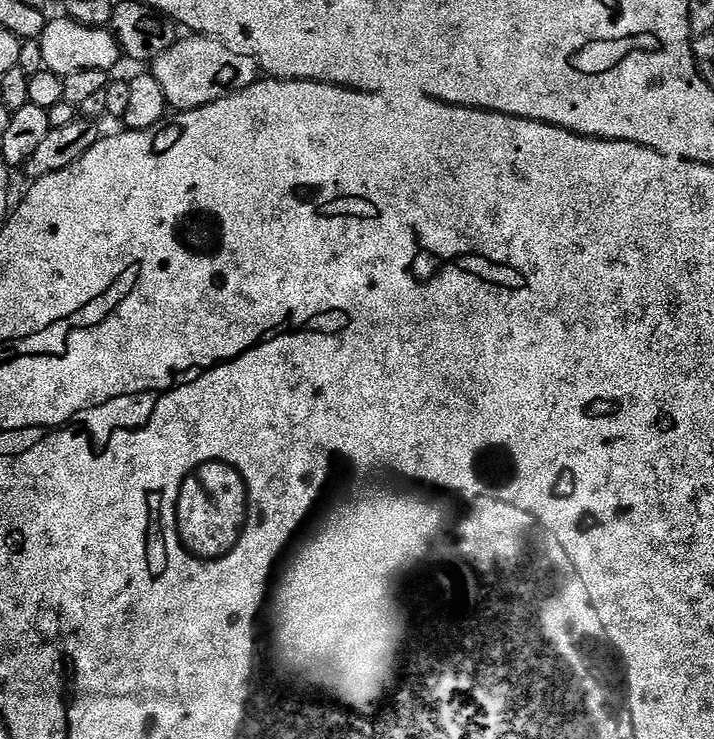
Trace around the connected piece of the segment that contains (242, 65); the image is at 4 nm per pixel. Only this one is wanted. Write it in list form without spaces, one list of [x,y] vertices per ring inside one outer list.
[[[188,34],[185,37],[185,40],[184,37],[177,39],[170,50],[158,54],[158,58],[150,64],[150,74],[158,78],[158,86],[162,86],[162,94],[166,94],[169,109],[189,112],[256,83],[258,65],[254,58],[238,54],[210,36]]]

